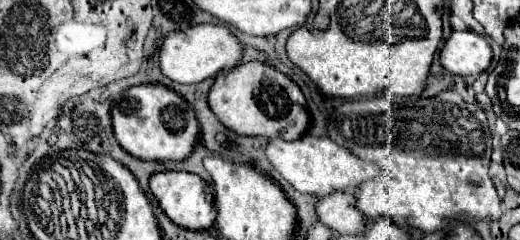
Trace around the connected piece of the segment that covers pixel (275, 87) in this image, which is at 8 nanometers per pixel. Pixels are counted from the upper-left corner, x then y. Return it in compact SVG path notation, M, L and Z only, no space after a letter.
M258 60L220 72L210 88L208 106L226 128L240 136L280 136L284 140L296 140L308 130L306 100L300 88L286 74Z

